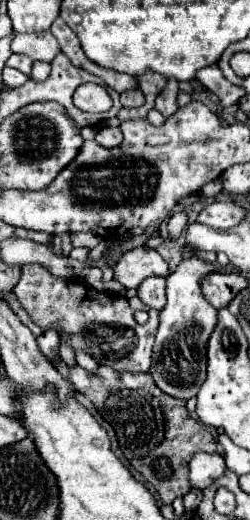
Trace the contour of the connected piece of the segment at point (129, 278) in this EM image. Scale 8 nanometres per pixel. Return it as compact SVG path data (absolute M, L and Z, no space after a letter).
M148 245L124 251L118 257L112 271L114 281L122 283L126 289L136 289L150 275L164 275L164 277L170 275L166 261Z

